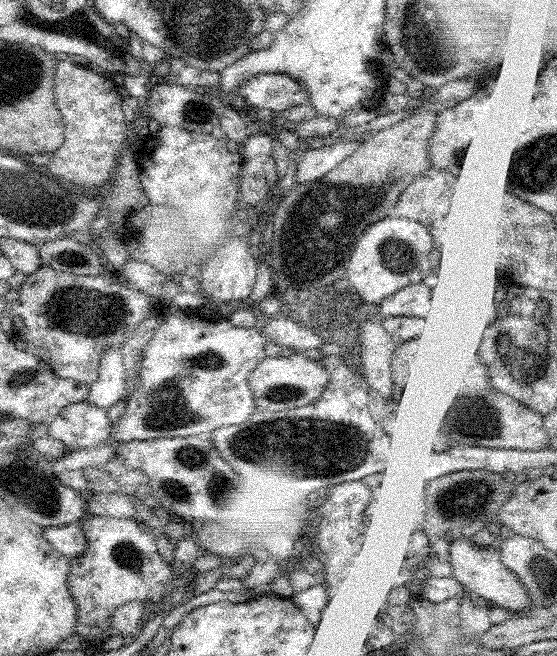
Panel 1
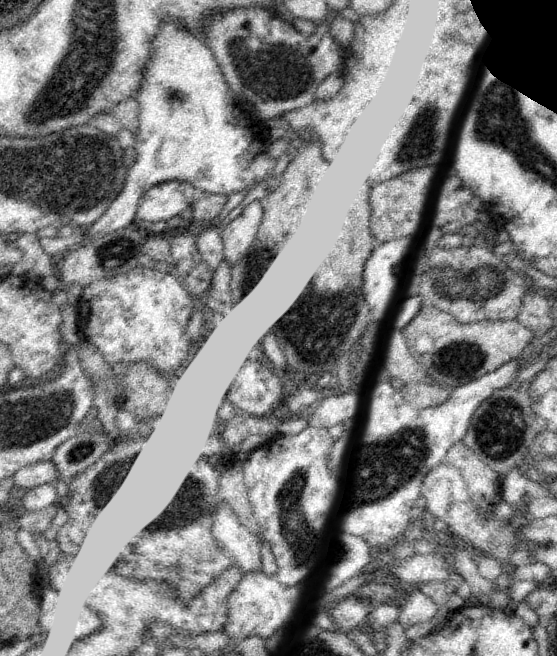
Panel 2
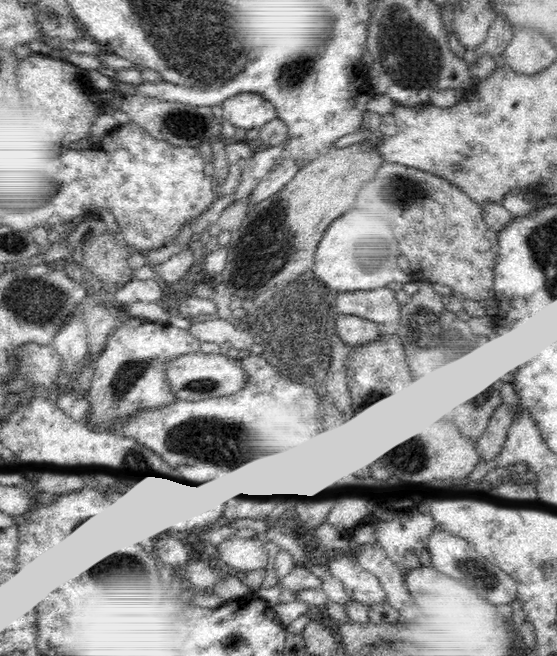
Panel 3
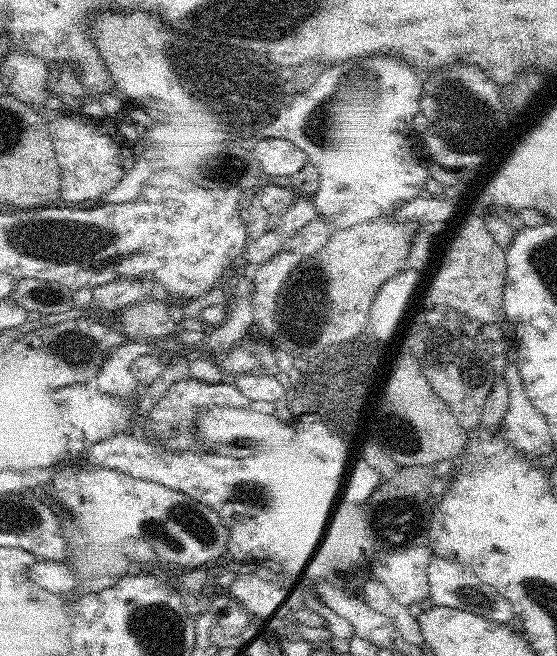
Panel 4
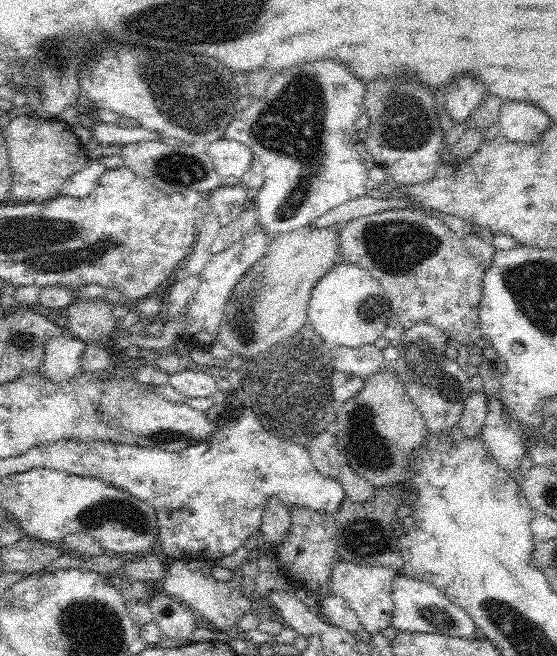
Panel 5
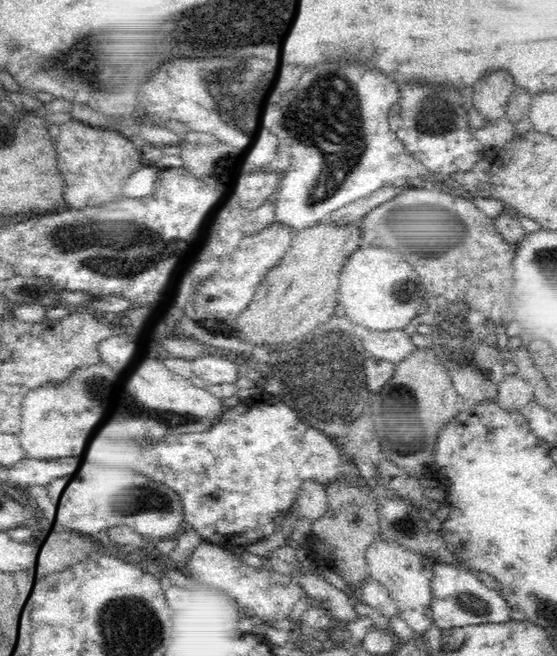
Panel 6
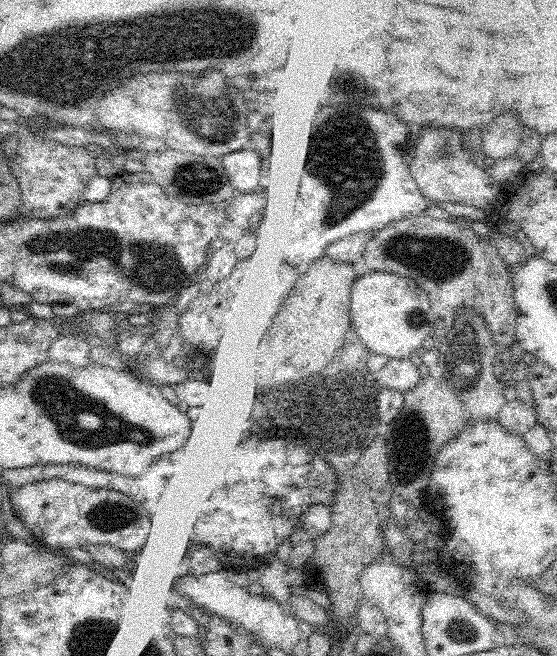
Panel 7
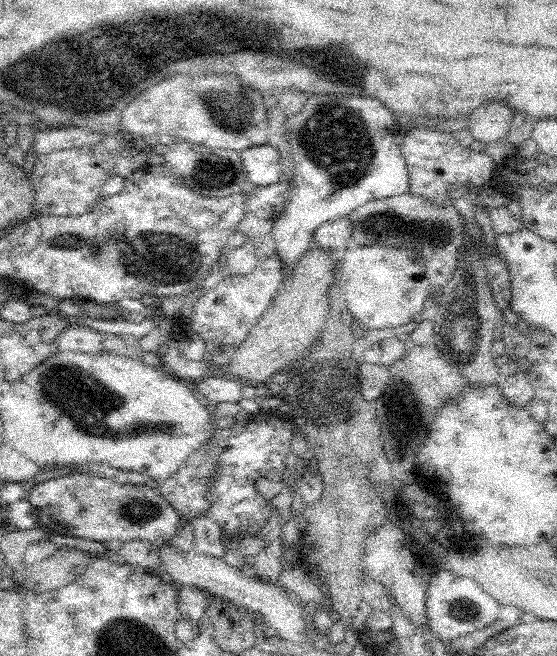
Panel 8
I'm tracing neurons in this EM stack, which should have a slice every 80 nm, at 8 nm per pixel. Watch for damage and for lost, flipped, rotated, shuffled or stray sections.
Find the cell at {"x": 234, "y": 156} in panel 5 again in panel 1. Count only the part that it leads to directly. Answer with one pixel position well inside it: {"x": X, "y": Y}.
{"x": 273, "y": 92}

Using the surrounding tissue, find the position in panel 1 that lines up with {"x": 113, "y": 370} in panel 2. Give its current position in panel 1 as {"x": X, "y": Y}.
{"x": 138, "y": 211}

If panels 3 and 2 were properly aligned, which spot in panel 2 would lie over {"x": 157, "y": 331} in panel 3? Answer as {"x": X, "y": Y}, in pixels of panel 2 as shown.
{"x": 282, "y": 454}

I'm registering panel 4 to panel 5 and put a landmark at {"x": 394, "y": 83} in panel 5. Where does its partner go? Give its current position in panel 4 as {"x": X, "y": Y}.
{"x": 455, "y": 90}

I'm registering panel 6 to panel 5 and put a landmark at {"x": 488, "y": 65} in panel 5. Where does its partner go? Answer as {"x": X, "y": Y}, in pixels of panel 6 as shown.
{"x": 519, "y": 49}

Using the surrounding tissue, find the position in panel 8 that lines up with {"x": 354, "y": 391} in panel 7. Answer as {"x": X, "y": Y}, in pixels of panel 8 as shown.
{"x": 341, "y": 367}

